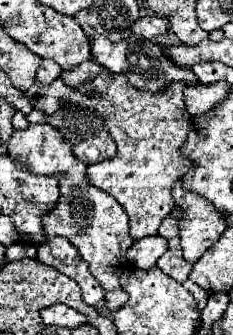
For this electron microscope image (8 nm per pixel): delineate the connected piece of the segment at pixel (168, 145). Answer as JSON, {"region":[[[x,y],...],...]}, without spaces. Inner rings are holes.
{"region":[[[100,73],[88,81],[82,91],[68,87],[62,77],[56,77],[48,85],[34,81],[34,85],[26,91],[26,97],[34,109],[46,115],[54,115],[58,109],[62,109],[62,105],[72,103],[92,109],[96,117],[104,121],[106,131],[116,141],[117,156],[94,164],[92,169],[88,169],[88,177],[92,185],[110,193],[124,207],[130,217],[130,235],[134,241],[146,235],[156,235],[162,219],[174,209],[170,191],[190,165],[190,161],[180,153],[190,123],[190,113],[182,101],[184,87],[176,83],[170,85],[166,93],[152,95],[128,85],[124,75]]]}

